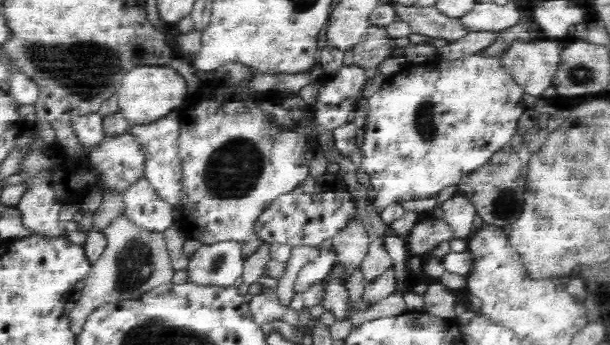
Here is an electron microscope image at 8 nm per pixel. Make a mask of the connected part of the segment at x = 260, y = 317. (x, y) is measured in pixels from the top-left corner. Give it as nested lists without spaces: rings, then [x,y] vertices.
[[[262,289],[260,293],[253,295],[249,302],[249,310],[252,314],[252,322],[261,328],[266,323],[282,320],[292,327],[298,325],[299,312],[290,309],[289,306],[280,304],[276,291]]]

